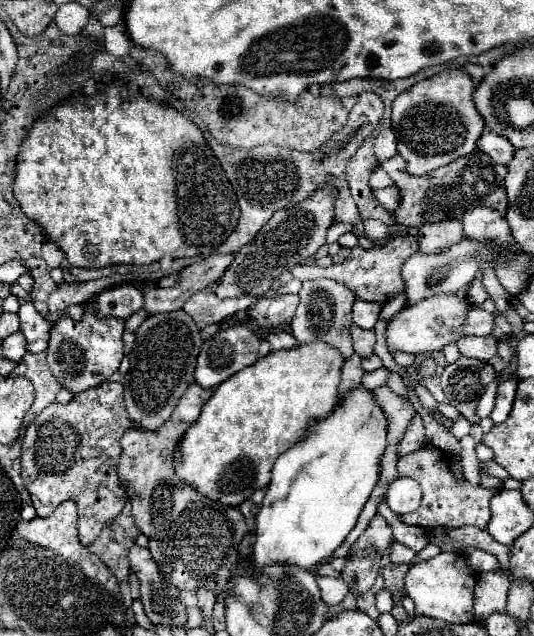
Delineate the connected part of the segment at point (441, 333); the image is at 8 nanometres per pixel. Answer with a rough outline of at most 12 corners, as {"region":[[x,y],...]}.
{"region":[[454,293],[404,307],[386,327],[390,353],[458,341],[470,303]]}

